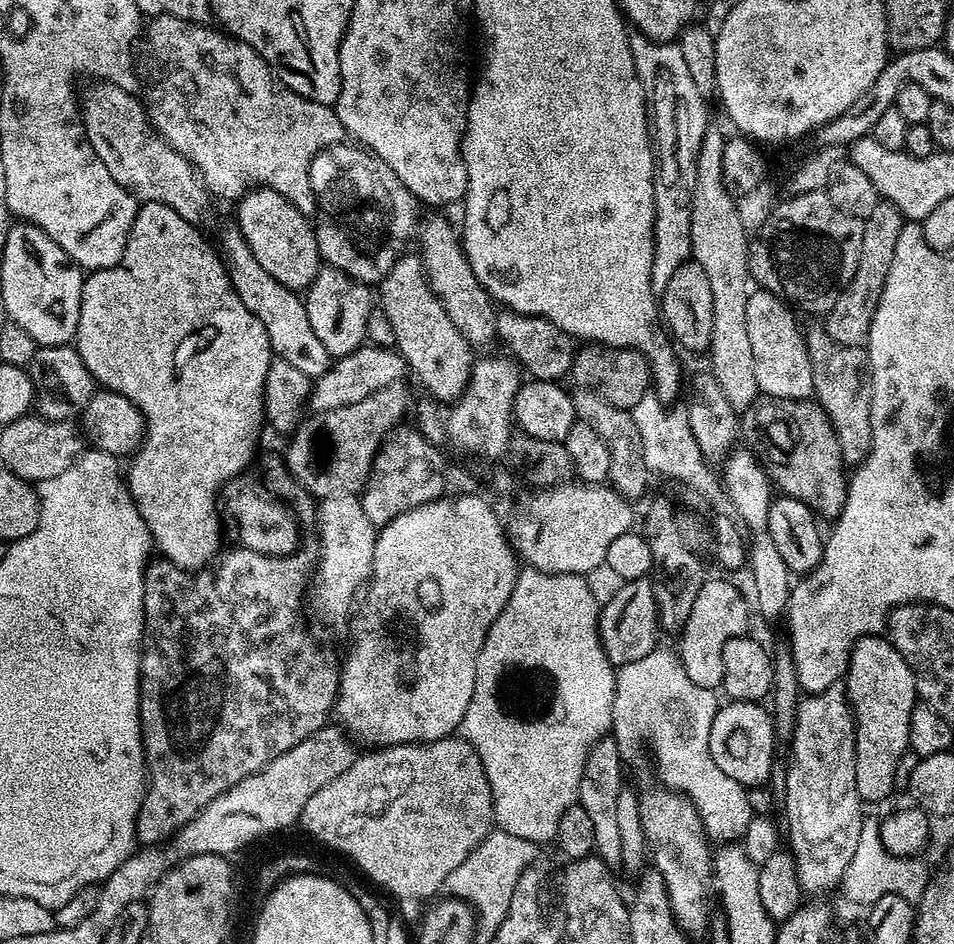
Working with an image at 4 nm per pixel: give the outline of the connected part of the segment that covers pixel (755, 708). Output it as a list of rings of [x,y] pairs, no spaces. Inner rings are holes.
[[[733,700],[717,707],[714,726],[710,728],[710,752],[714,762],[734,782],[745,786],[764,786],[772,772],[772,755],[776,752],[778,737],[773,717],[763,703]]]

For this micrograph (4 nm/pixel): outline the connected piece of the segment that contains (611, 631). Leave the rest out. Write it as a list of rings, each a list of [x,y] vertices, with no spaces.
[[[651,579],[629,580],[619,587],[608,601],[603,601],[600,610],[600,645],[613,666],[635,662],[653,652],[658,646],[656,635],[662,632]]]

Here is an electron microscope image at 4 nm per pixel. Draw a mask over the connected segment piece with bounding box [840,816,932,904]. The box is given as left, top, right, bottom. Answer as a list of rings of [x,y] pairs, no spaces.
[[[872,816],[865,817],[857,849],[850,860],[840,883],[840,891],[850,900],[868,900],[875,902],[886,894],[896,893],[913,904],[918,904],[924,897],[931,883],[932,870],[920,860],[921,857],[900,857],[888,852],[881,840],[881,821]]]

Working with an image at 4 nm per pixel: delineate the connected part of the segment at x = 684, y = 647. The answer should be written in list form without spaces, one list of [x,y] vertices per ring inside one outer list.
[[[712,578],[705,579],[702,590],[698,590],[698,598],[694,598],[694,606],[690,606],[690,614],[686,618],[684,627],[678,633],[678,639],[680,639],[680,648],[678,647],[680,661],[688,677],[692,681],[698,682],[698,686],[716,690],[723,685],[722,646],[726,646],[726,642],[730,642],[730,638],[738,638],[749,631],[748,608],[750,612],[749,601],[748,604],[744,601],[743,594],[730,581],[712,580]]]

